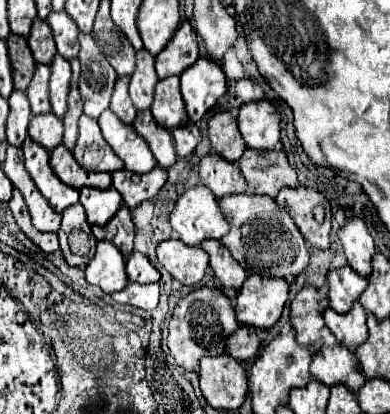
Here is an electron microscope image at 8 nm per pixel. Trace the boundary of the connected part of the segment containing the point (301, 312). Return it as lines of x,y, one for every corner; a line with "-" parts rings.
303,287
291,301
291,327
297,333
299,345
311,345
319,341
319,331
325,325
323,311
327,305
327,297
321,297
313,287

